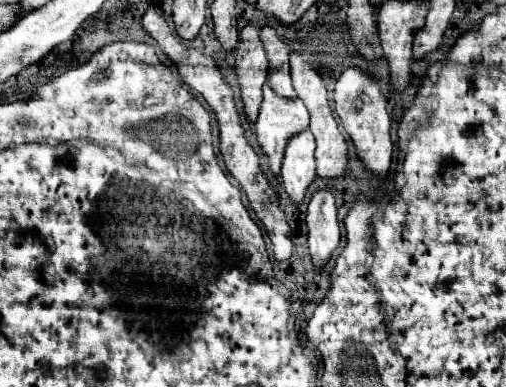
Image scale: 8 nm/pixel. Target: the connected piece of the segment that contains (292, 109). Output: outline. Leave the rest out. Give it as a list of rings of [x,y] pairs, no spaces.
[[[268,80],[262,92],[264,92],[264,100],[260,106],[258,120],[254,124],[254,132],[258,144],[270,156],[272,172],[278,174],[288,136],[308,128],[308,110],[300,98],[292,100],[276,94],[270,88]]]

